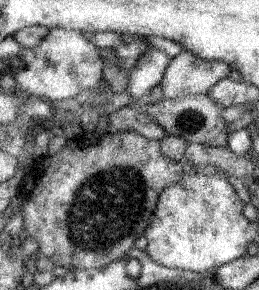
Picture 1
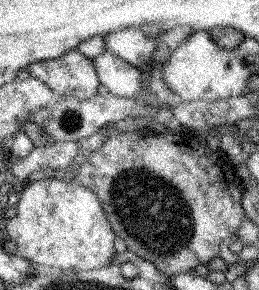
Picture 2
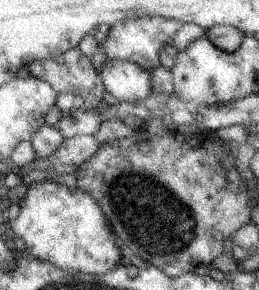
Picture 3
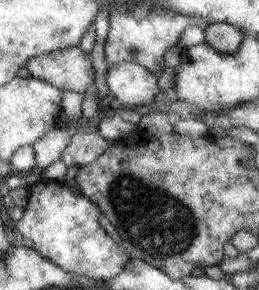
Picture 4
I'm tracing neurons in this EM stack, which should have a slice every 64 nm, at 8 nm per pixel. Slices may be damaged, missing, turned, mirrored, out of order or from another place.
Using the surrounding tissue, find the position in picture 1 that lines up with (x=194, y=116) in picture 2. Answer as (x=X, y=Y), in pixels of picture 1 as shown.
(x=64, y=116)

